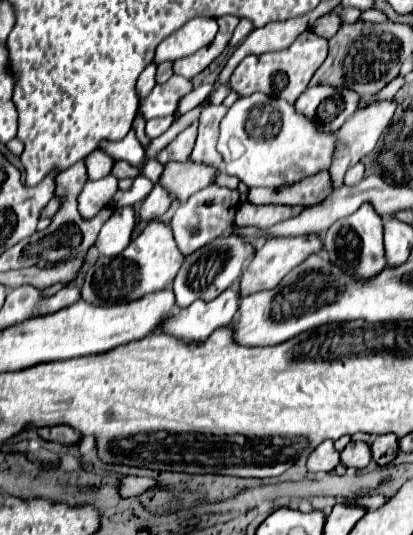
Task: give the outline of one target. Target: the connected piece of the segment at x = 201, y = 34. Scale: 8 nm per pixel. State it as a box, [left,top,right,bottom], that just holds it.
[155,18,217,60]

